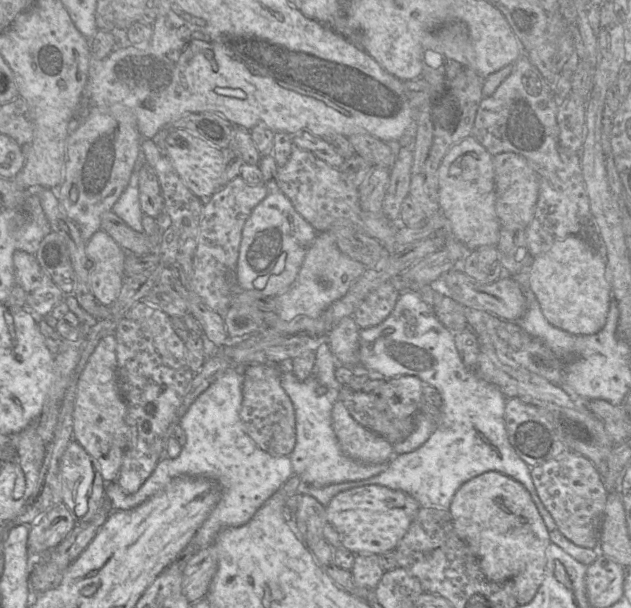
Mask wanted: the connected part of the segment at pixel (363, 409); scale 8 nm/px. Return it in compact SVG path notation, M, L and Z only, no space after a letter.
M341 387L340 400L359 424L392 445L405 440L415 428L414 416L394 417L379 395Z

